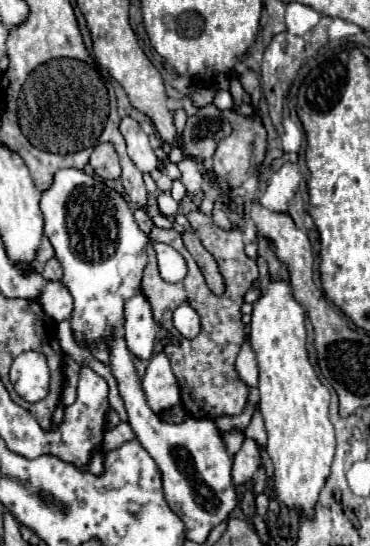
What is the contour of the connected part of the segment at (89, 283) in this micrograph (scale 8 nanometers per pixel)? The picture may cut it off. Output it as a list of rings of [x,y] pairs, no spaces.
[[[61,169],[55,173],[53,185],[41,195],[41,211],[45,215],[45,235],[55,249],[55,257],[63,265],[63,285],[73,295],[73,315],[69,319],[73,337],[81,347],[95,343],[107,345],[123,327],[125,303],[141,289],[149,235],[139,229],[133,209],[115,189],[79,169]]]

